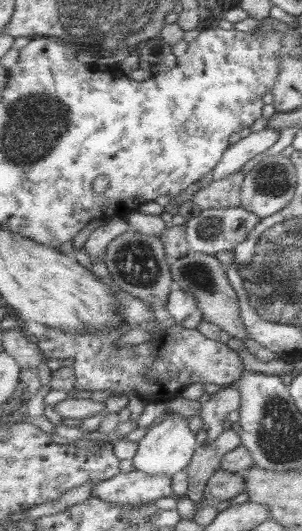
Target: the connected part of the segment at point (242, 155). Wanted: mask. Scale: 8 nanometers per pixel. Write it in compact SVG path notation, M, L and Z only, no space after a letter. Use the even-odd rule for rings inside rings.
M268 127L259 132L248 133L226 150L218 166L213 170L212 181L224 180L228 175L241 171L242 166L250 159L254 159L258 153L264 153L272 145L276 145L280 136L279 129Z

